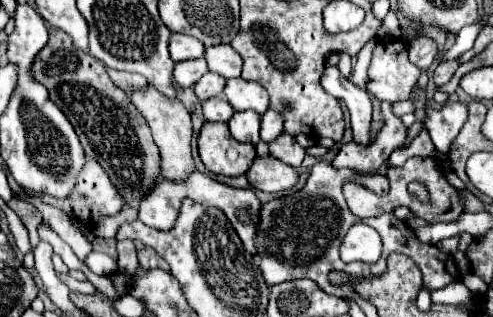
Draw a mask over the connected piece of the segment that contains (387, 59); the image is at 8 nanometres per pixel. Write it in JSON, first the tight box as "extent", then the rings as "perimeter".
{"extent":[368,39,420,101],"perimeter":[[[402,39],[376,41],[368,67],[368,93],[380,101],[402,101],[408,99],[418,77],[420,69],[408,63]]]}

